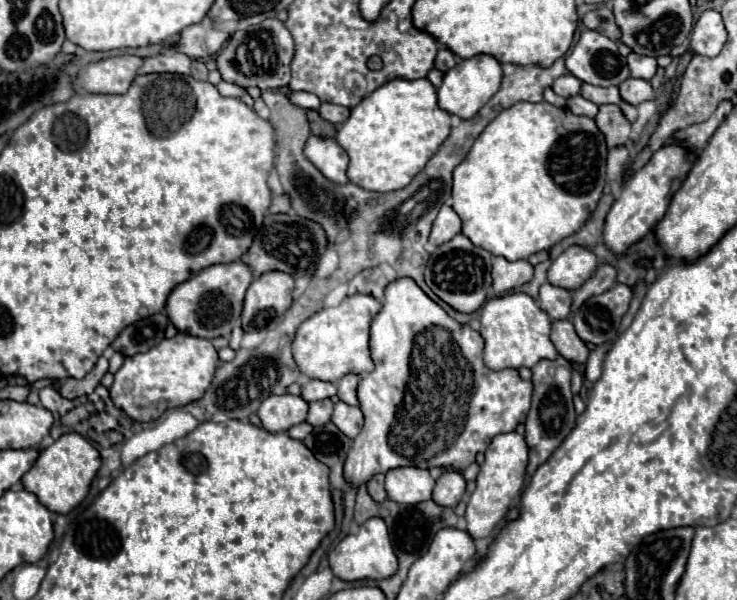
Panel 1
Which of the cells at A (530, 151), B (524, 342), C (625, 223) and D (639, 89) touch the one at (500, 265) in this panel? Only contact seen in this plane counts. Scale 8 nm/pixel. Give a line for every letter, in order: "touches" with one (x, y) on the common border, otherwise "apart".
A: touches (509, 260)
B: touches (506, 293)
C: apart
D: apart

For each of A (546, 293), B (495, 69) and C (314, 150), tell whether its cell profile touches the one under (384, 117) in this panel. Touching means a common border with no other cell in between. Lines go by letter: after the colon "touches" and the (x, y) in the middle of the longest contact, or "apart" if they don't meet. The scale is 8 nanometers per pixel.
A: apart
B: touches (440, 106)
C: touches (347, 156)

